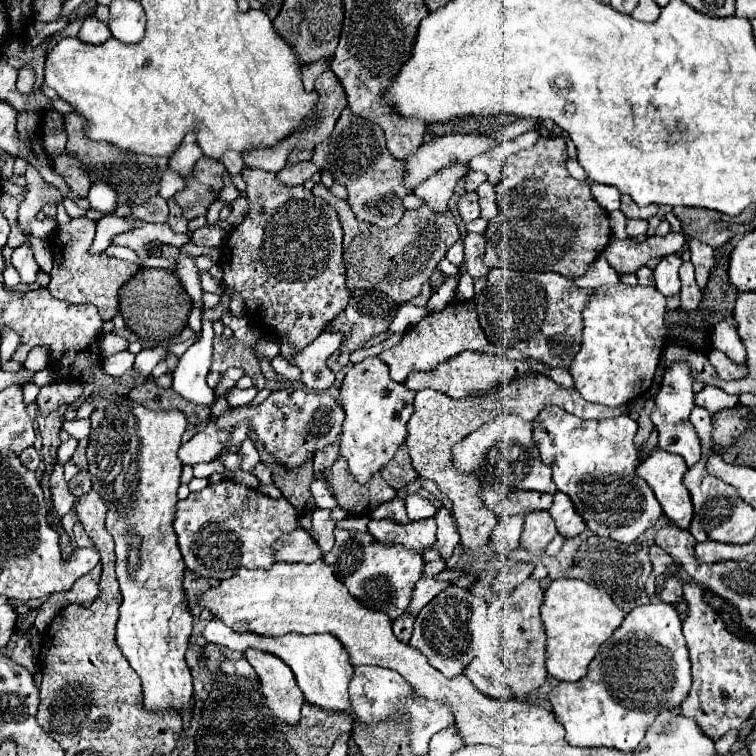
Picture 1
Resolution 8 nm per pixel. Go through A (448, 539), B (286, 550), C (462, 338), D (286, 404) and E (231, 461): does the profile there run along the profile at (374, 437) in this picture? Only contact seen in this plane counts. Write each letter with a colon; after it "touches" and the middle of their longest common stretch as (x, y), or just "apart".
A: apart
B: apart
C: touches (389, 370)
D: touches (342, 421)
E: apart

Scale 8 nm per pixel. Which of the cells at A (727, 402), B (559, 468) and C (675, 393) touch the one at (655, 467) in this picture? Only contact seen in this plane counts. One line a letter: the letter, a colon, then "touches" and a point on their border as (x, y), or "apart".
A: apart
B: touches (649, 487)
C: touches (675, 453)

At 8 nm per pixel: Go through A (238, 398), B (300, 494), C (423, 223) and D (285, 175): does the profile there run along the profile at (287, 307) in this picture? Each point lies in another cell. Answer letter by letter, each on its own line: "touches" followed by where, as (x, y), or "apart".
A: apart
B: apart
C: touches (342, 237)
D: touches (287, 184)

